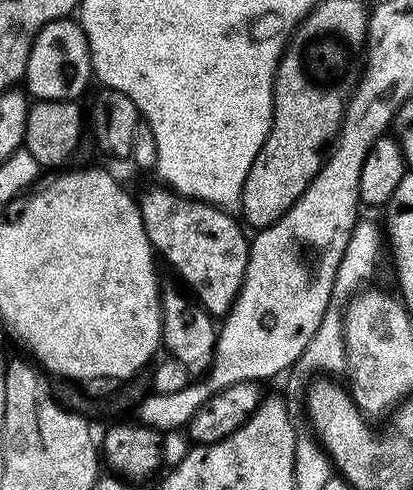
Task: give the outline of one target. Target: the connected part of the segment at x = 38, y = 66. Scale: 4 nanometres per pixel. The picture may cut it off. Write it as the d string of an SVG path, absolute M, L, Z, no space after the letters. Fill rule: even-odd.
M65 17L42 26L29 52L26 93L40 102L79 100L90 82L93 82L91 53L85 32L78 21Z

